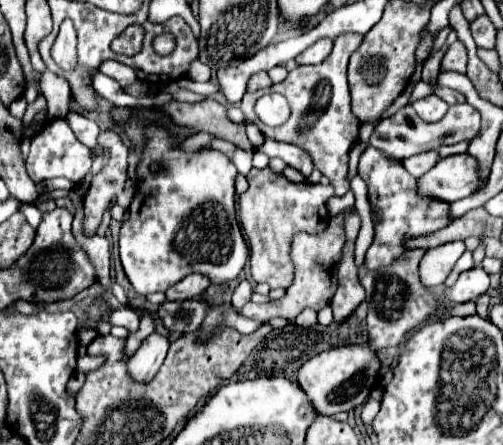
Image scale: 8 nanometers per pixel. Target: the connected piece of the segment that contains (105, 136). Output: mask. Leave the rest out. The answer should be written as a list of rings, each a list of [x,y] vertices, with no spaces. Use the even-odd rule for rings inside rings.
[[[104,130],[98,136],[98,144],[108,150],[108,164],[96,174],[84,196],[84,230],[94,234],[102,214],[112,206],[116,196],[124,190],[126,166],[128,166],[128,148],[122,144],[120,136],[112,130]]]

